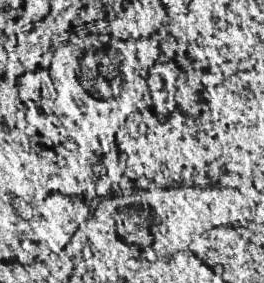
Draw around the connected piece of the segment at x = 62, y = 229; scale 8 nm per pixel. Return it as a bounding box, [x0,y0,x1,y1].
[30,193,90,251]

